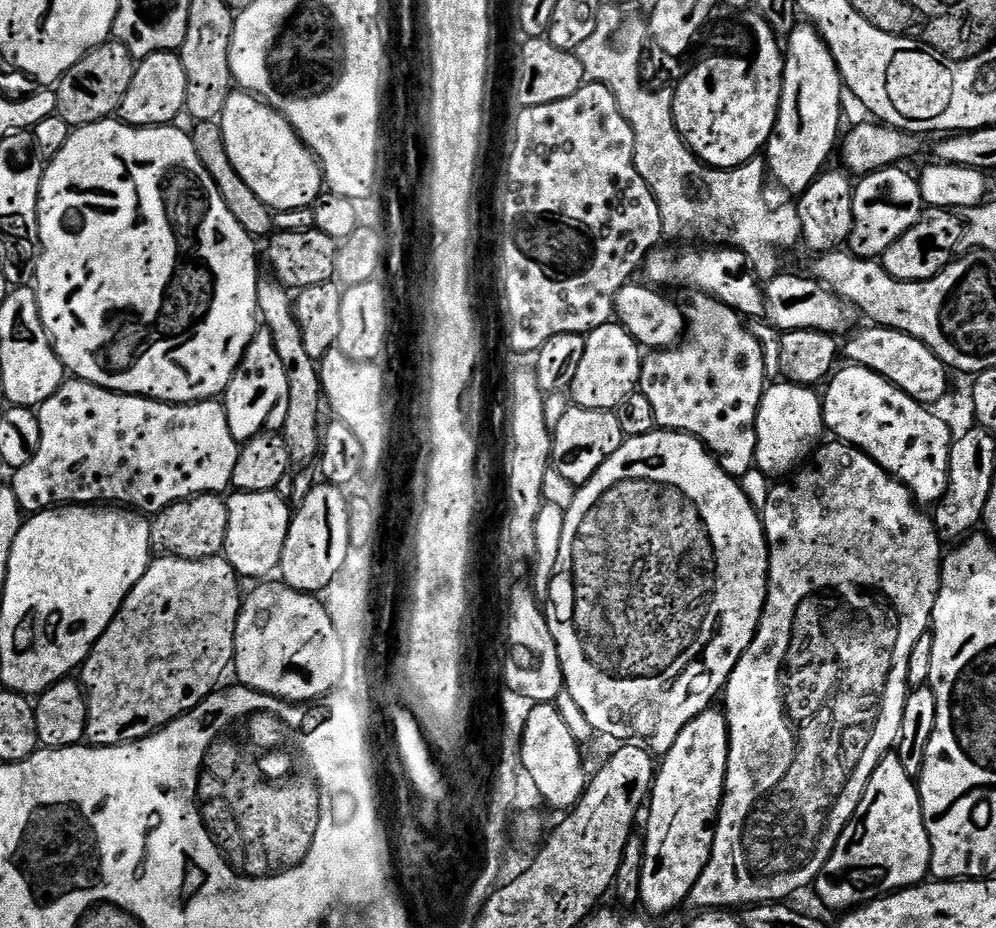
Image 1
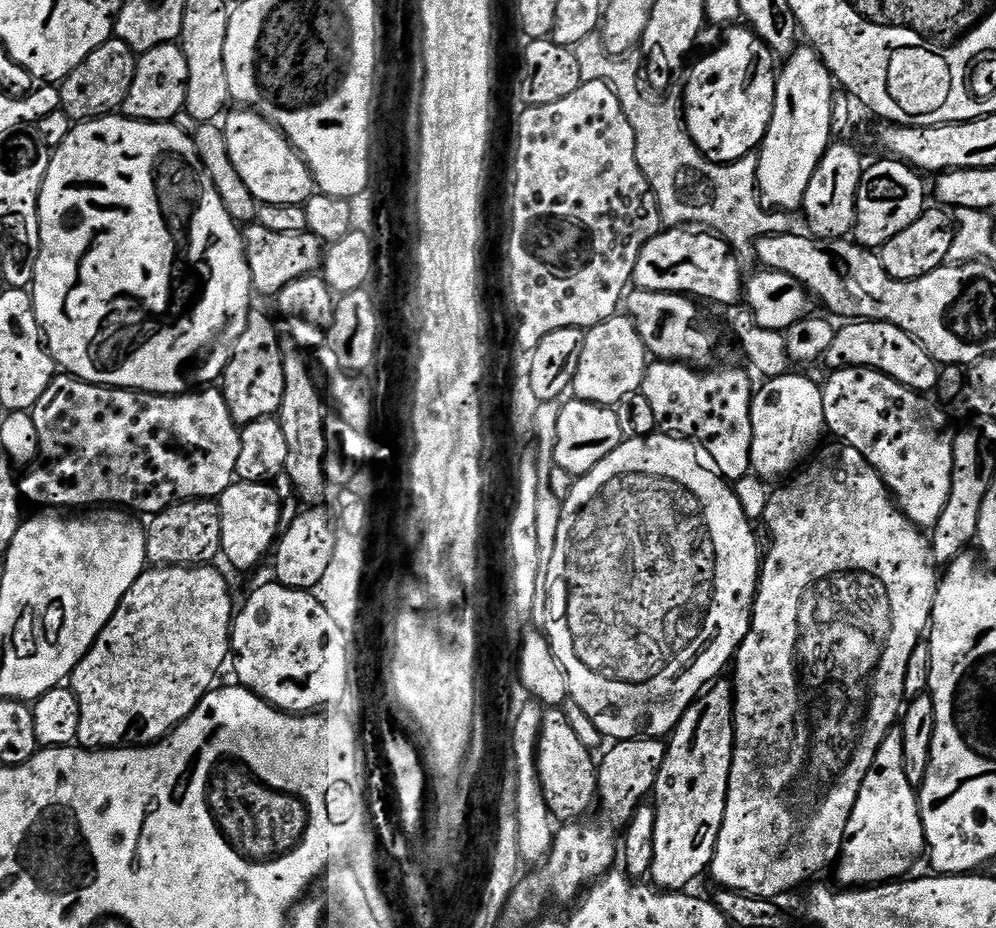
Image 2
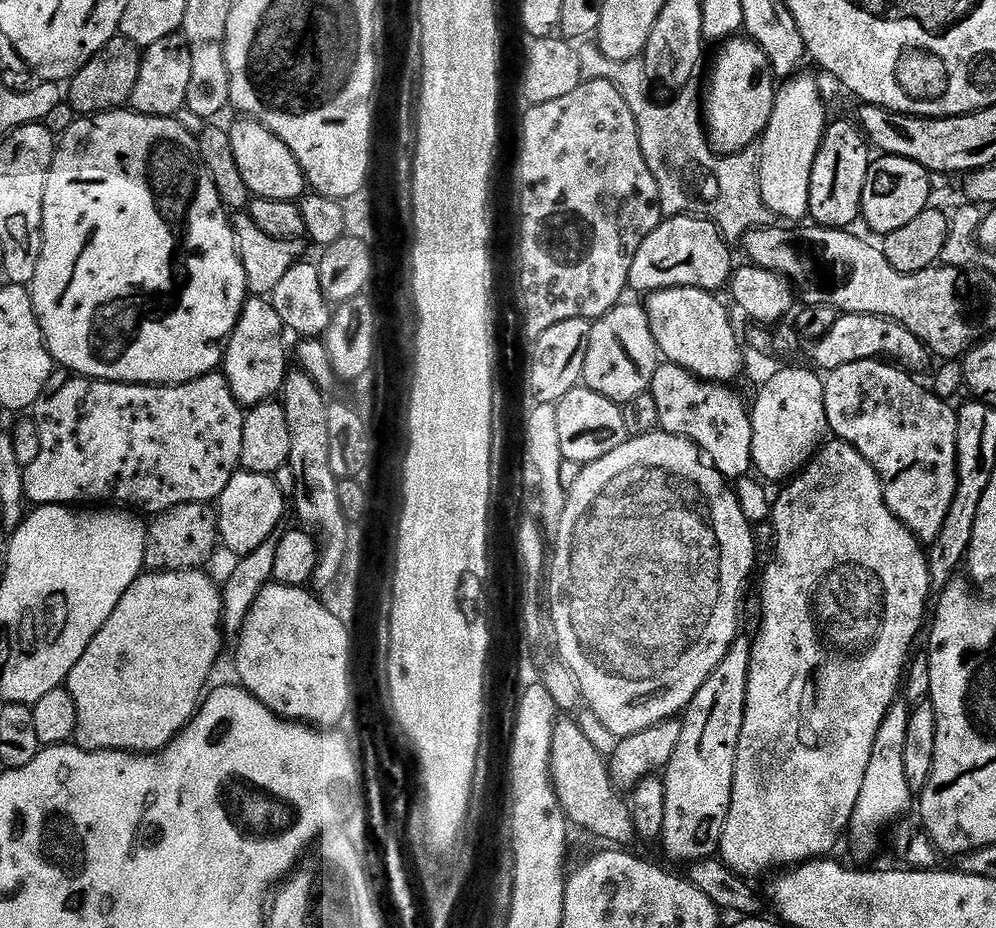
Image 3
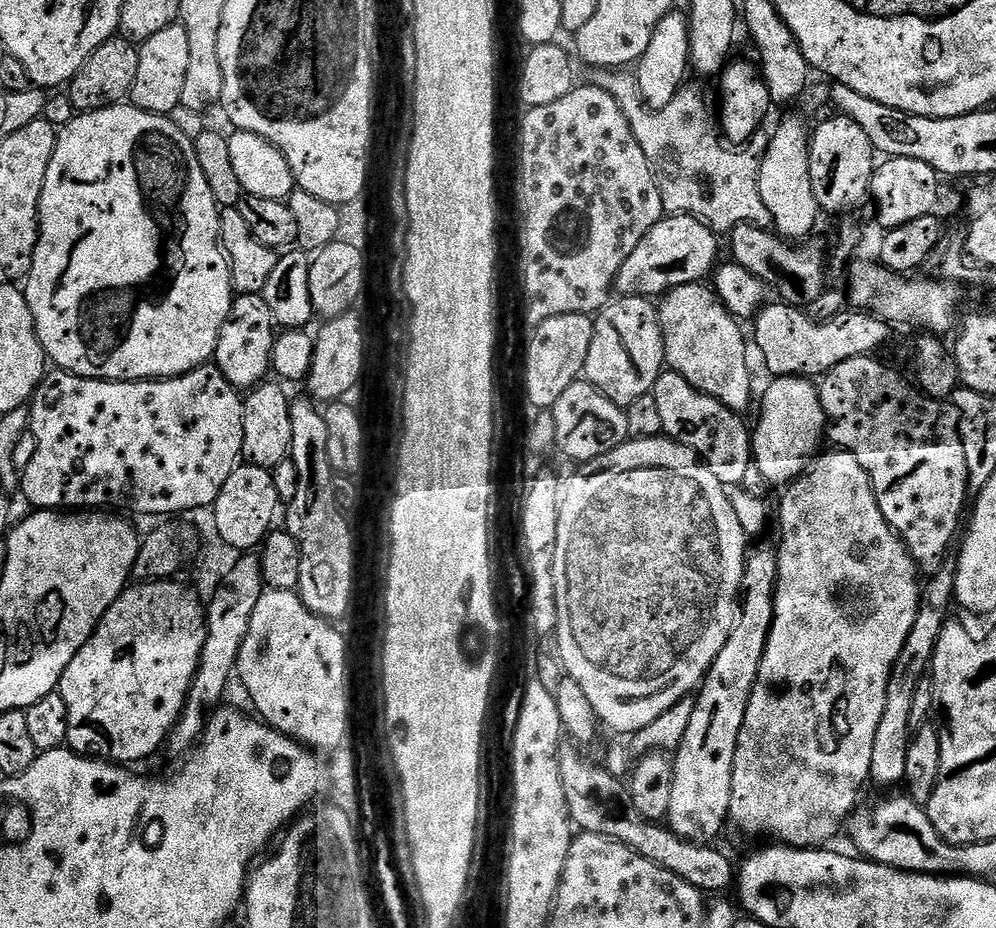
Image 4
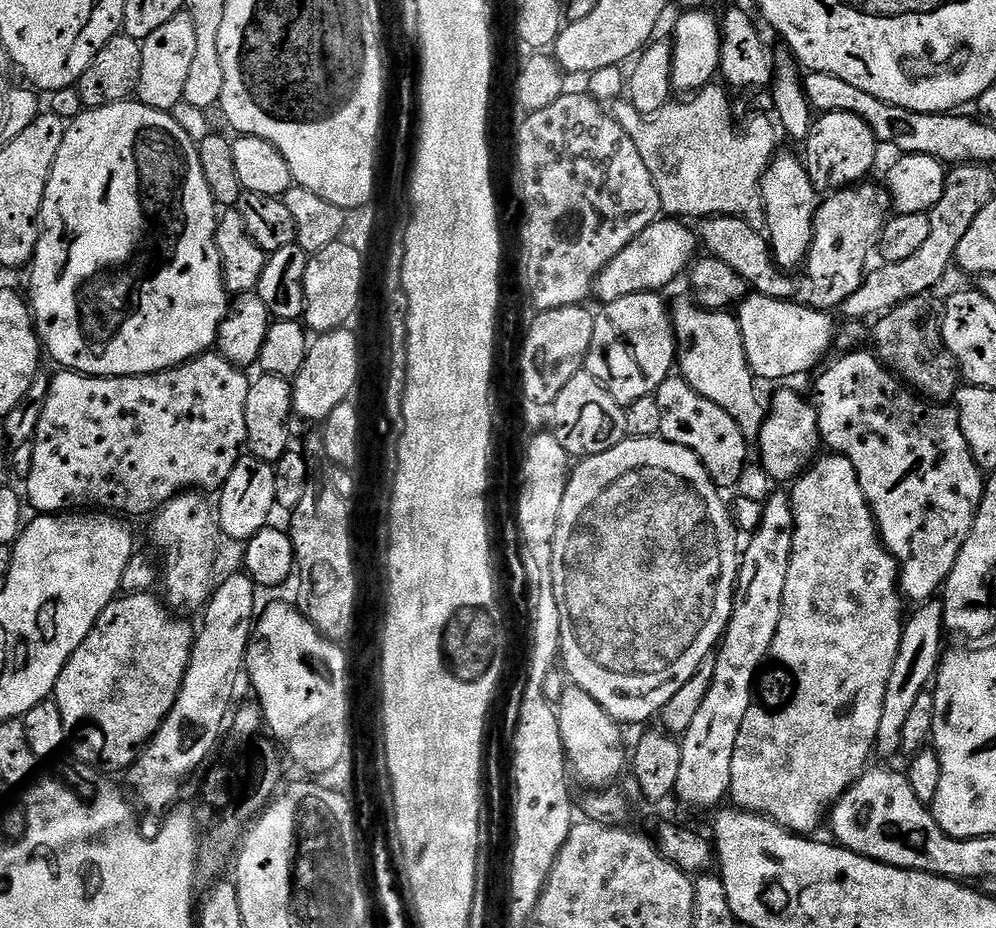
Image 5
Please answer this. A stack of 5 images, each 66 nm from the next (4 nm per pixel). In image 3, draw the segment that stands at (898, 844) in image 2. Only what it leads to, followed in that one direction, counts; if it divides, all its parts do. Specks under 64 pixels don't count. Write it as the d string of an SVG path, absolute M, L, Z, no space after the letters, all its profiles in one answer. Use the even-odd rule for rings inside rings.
M898 698L890 706L886 718L882 720L882 726L878 726L878 738L874 738L874 750L870 750L870 766L866 766L866 778L862 778L862 794L858 794L856 809L852 812L850 825L850 837L856 843L860 852L872 852L879 842L879 832L889 824L895 825L901 819L900 816L908 808L908 803L913 803L914 793L910 786L906 786L906 769L904 768L906 755L906 730L910 730L910 718L912 713L909 705L903 699Z

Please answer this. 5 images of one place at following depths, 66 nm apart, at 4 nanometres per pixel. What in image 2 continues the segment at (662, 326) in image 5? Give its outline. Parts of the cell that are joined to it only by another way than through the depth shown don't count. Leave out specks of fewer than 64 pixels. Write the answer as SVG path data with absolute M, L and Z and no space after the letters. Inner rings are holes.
M617 314L585 335L582 358L578 362L578 374L572 388L580 391L577 393L581 400L614 406L626 394L640 391L644 381L644 369L649 363L650 353L644 347L632 317Z

